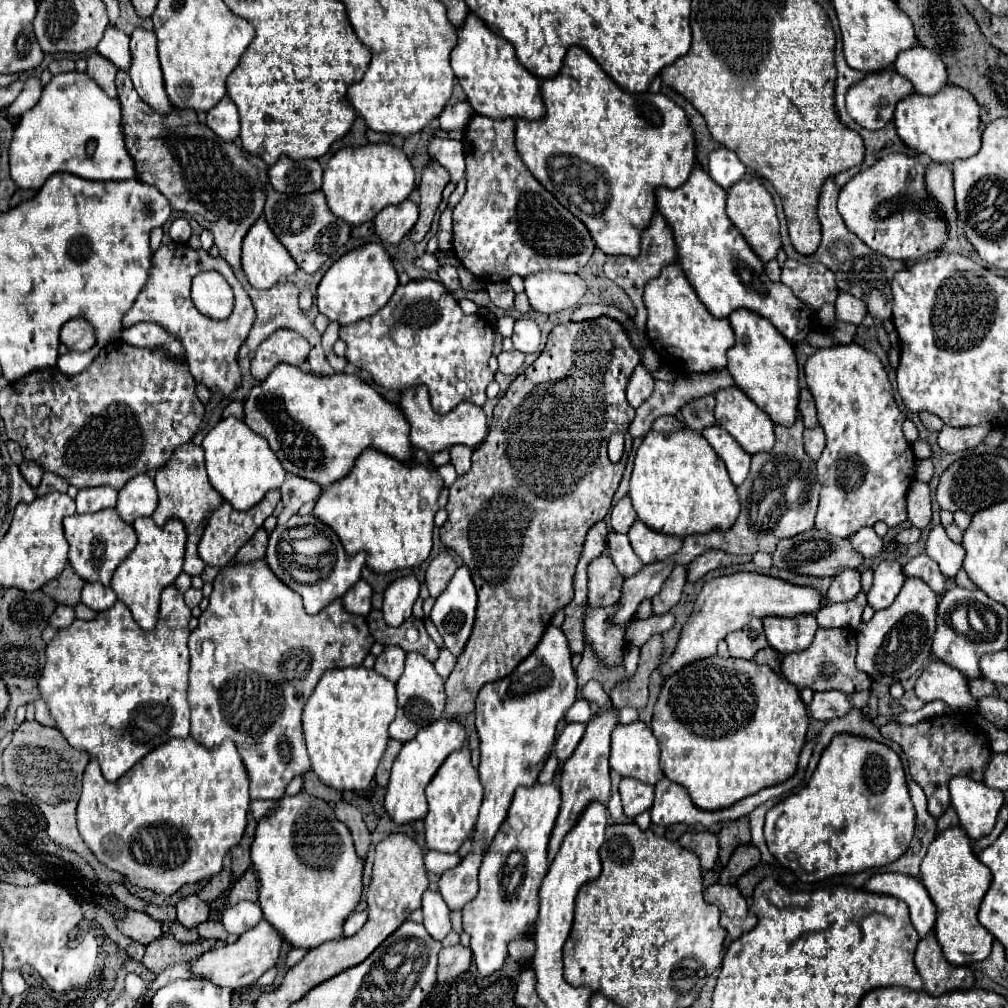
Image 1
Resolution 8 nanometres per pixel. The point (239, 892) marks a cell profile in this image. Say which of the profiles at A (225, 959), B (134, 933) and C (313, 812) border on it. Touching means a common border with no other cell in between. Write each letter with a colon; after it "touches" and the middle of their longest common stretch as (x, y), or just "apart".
A: apart
B: apart
C: touches (258, 884)

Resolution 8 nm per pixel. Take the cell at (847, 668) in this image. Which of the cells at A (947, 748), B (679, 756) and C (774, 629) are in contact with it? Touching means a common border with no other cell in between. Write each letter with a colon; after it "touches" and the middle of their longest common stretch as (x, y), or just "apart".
A: apart
B: touches (789, 681)
C: touches (804, 648)

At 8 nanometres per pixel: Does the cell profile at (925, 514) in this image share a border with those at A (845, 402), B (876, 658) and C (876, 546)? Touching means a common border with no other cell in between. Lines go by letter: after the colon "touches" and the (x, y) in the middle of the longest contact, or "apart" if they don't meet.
A: touches (906, 500)
B: apart
C: apart

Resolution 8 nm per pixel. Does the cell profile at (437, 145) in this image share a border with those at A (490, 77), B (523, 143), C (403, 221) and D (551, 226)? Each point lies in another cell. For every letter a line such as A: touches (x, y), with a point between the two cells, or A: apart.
A: apart
B: apart
C: apart
D: touches (464, 158)

